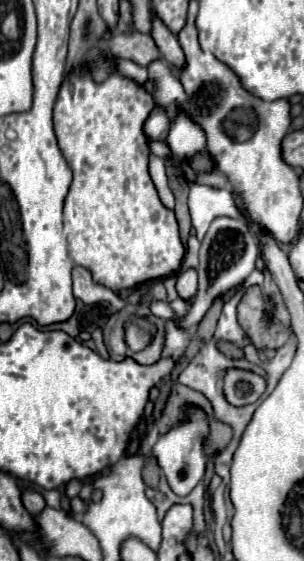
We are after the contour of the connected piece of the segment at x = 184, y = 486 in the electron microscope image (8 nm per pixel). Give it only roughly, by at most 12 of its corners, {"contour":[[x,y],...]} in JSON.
{"contour":[[190,407],[152,447],[176,495],[204,479],[206,415]]}

